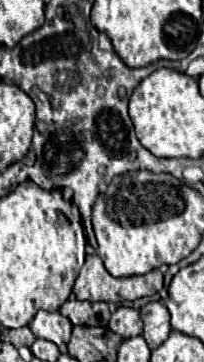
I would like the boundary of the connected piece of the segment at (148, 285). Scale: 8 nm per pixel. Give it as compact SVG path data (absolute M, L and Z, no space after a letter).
M86 255L86 263L74 283L74 295L86 301L124 303L158 293L164 287L160 269L136 277L112 277L98 255Z

